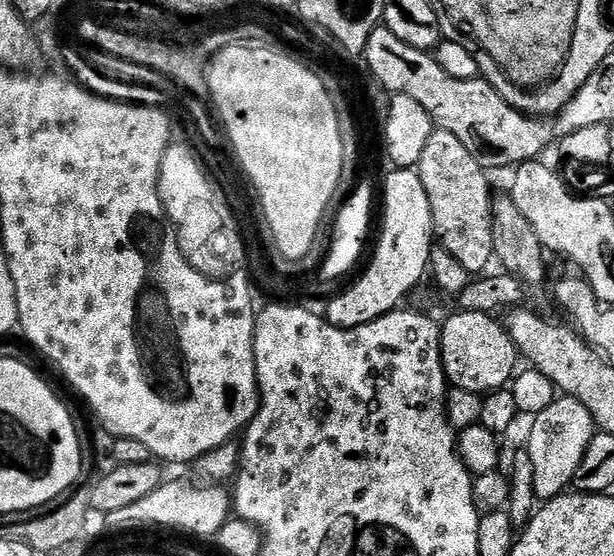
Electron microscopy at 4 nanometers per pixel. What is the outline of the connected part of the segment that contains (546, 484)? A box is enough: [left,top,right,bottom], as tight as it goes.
[525,395,597,502]

